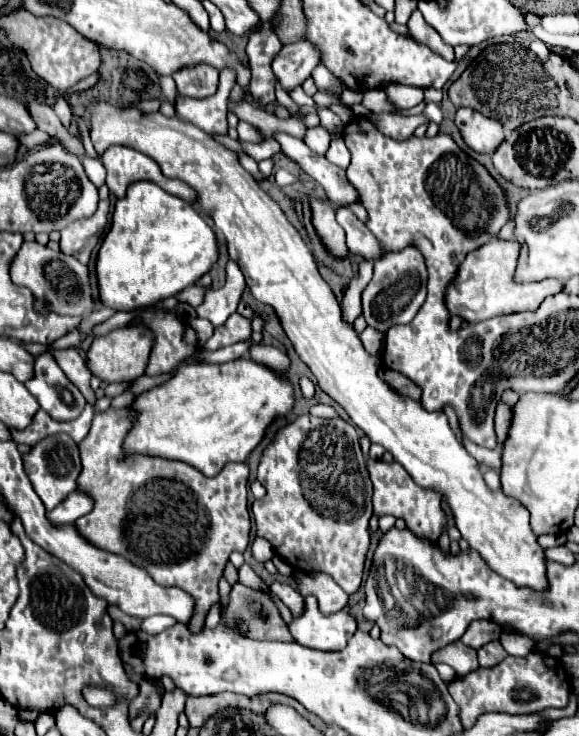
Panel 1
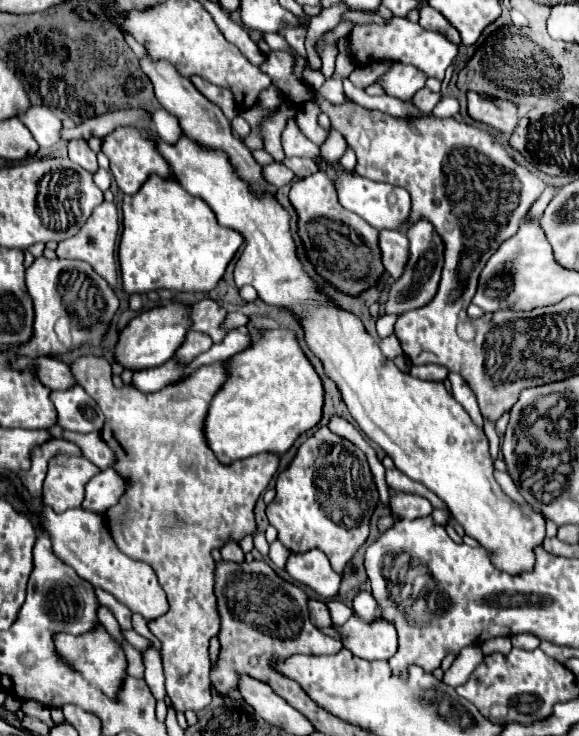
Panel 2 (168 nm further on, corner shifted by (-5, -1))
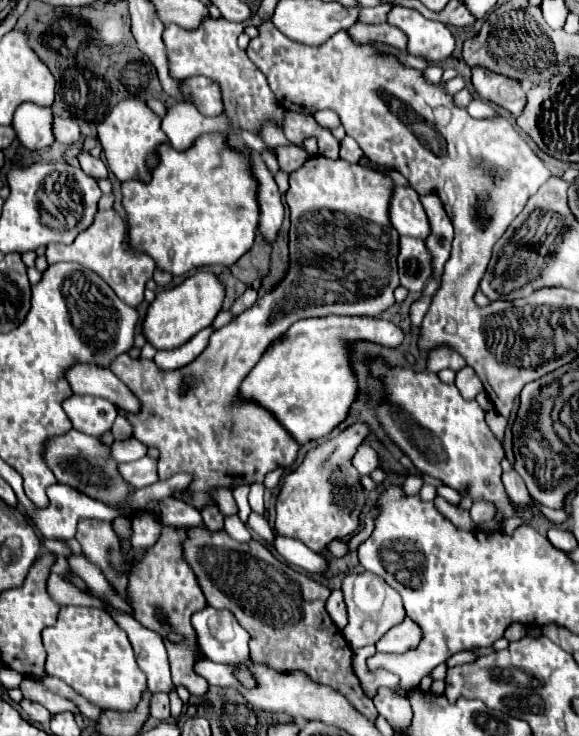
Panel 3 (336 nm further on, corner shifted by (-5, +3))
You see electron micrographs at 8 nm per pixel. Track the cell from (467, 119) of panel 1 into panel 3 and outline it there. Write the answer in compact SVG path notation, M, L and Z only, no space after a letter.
M472 68L472 86L482 100L502 106L514 116L520 116L526 104L526 94L516 80L494 74L486 68Z

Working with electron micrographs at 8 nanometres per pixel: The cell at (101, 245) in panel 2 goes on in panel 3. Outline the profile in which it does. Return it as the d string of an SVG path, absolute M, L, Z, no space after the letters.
M98 210L92 226L80 232L80 236L76 236L72 244L48 244L46 258L48 258L48 264L70 260L70 262L82 264L84 268L94 270L98 276L102 276L110 284L110 288L116 292L116 296L122 302L134 308L144 300L144 284L152 278L154 268L156 268L148 256L144 254L134 256L128 250L126 226L116 210Z

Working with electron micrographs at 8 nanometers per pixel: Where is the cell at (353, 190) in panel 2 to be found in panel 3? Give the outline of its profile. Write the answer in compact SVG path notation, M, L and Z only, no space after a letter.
M394 186L390 200L390 218L396 232L414 238L426 238L430 234L426 212L420 204L420 198L410 186Z

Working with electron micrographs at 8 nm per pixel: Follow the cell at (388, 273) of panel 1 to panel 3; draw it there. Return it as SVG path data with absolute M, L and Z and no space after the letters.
M434 194L422 196L422 206L424 206L428 222L432 226L432 234L424 242L426 242L428 252L432 254L432 276L438 276L450 256L454 228L452 228L450 218L446 216L438 196L434 196Z

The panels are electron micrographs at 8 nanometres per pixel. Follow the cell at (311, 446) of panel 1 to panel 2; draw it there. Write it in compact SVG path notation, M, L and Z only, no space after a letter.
M328 428L314 432L300 448L292 464L276 478L276 498L268 504L266 514L270 524L278 530L278 540L292 552L306 552L312 548L322 550L332 568L342 574L344 566L352 560L354 552L366 542L370 532L370 516L378 504L378 490L368 468L364 452L356 450L350 442L338 438Z

